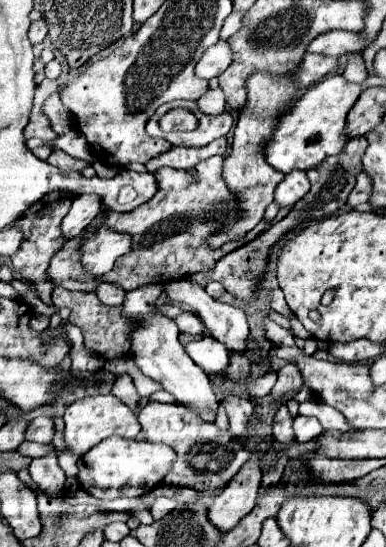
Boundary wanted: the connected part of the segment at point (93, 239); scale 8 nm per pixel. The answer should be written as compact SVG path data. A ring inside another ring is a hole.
M103 209L99 213L99 217L93 221L95 231L91 235L87 235L85 243L83 243L83 267L93 273L93 275L105 275L113 269L113 263L129 253L131 249L131 237L123 235L123 233L115 233L107 227L101 225L103 217L105 217L107 209Z

